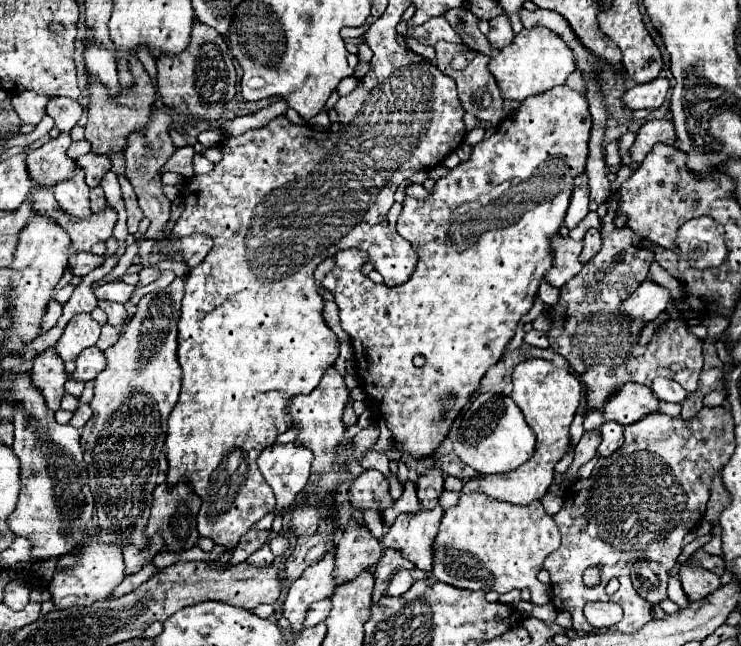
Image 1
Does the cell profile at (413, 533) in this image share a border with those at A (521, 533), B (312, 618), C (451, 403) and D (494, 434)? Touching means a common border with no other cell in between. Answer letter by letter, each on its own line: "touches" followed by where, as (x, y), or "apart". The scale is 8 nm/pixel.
A: touches (433, 544)
B: apart
C: apart
D: apart

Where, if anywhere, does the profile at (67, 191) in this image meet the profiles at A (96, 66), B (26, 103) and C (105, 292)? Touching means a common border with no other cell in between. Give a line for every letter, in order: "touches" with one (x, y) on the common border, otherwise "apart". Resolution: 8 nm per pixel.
A: apart
B: apart
C: apart

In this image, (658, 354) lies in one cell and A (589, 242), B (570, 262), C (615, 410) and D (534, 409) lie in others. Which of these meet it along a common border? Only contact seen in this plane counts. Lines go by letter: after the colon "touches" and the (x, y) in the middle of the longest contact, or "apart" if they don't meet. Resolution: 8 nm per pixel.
A: touches (600, 247)
B: touches (574, 276)
C: touches (619, 386)
D: touches (572, 371)

